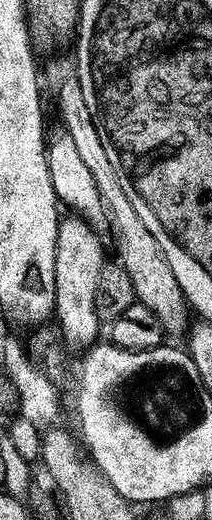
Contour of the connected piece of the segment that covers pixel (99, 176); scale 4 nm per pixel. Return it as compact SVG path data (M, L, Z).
M68 57L67 59L57 58L48 64L46 70L44 68L43 74L46 81L48 78L57 90L64 131L73 140L73 146L76 148L78 156L84 161L85 168L92 173L109 222L111 218L116 230L117 260L129 273L135 292L135 301L140 302L145 308L149 308L149 312L153 312L153 316L157 316L157 320L163 325L164 331L168 335L179 333L182 335L189 326L187 300L183 297L180 285L177 284L177 278L165 260L160 245L157 244L153 234L145 228L141 218L134 212L129 198L125 196L124 189L121 188L117 172L114 171L113 164L110 163L109 156L106 155L105 148L102 147L101 138L97 135L96 124L93 122L92 113L89 112L89 106L85 103L82 95L74 63Z

